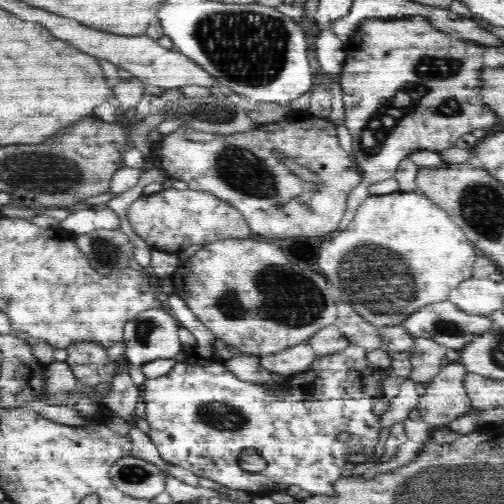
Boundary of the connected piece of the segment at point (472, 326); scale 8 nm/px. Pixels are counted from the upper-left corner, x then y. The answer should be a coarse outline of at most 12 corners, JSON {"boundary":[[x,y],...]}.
{"boundary":[[435,302],[402,325],[459,351],[489,331],[488,315]]}

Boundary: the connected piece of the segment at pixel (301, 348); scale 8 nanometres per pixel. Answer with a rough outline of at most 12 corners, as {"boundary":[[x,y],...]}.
{"boundary":[[306,342],[264,355],[264,370],[289,380],[307,371],[316,356]]}

